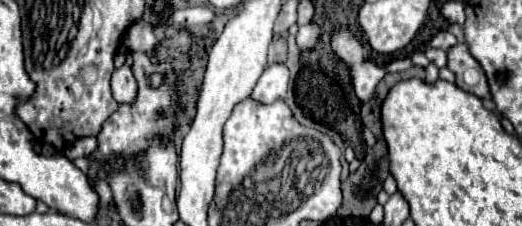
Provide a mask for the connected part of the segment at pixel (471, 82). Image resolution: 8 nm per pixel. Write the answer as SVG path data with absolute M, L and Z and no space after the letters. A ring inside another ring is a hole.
M464 43L448 49L448 69L456 75L456 85L480 99L490 99L486 75Z

